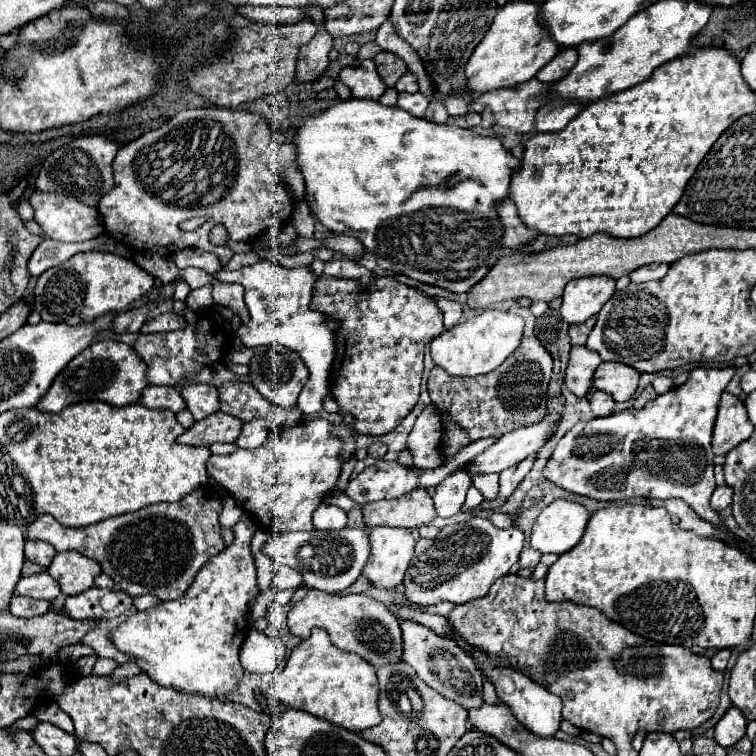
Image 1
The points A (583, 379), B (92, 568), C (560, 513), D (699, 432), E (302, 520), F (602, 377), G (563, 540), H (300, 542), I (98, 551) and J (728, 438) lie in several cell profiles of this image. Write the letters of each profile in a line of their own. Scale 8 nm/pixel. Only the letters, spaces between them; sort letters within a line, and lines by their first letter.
A
B
C G
D
E
F
H
I
J

